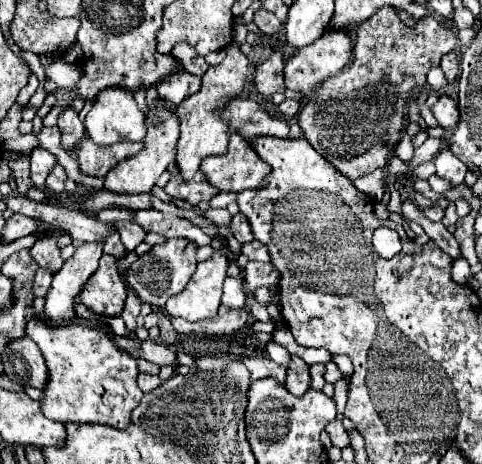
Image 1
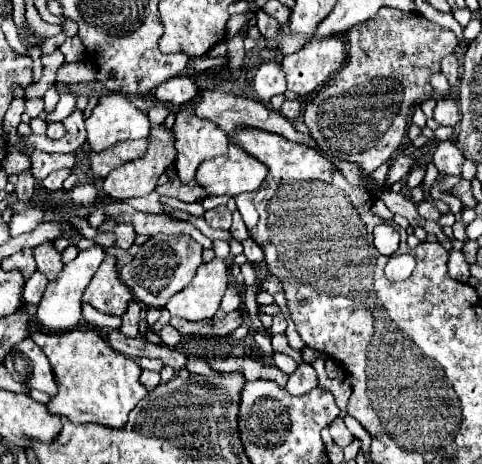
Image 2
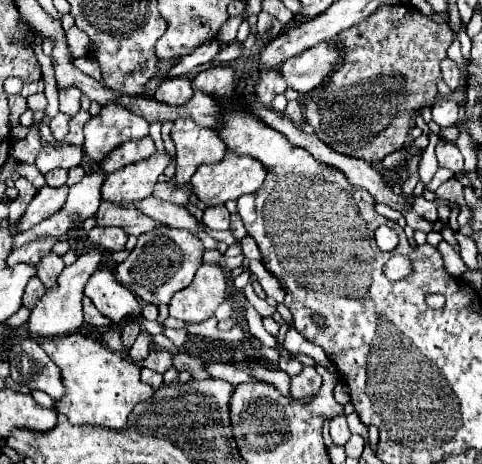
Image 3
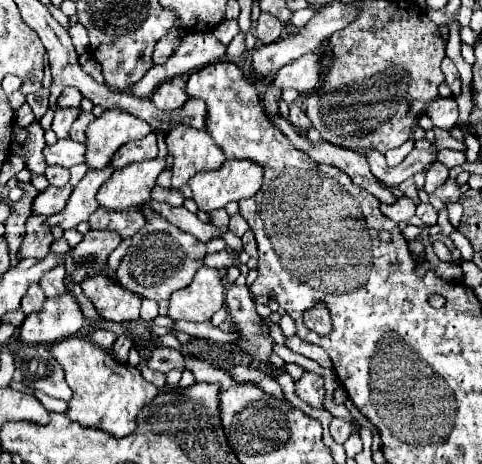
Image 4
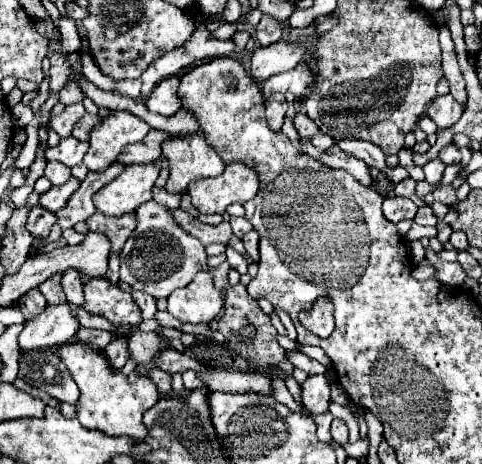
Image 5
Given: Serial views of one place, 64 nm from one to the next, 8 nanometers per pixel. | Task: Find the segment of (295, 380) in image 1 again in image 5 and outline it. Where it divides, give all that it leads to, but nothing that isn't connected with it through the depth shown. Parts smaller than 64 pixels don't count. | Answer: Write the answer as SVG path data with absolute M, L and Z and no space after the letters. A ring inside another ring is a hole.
M324 374L308 376L302 384L302 402L314 414L324 414L330 404L330 386Z

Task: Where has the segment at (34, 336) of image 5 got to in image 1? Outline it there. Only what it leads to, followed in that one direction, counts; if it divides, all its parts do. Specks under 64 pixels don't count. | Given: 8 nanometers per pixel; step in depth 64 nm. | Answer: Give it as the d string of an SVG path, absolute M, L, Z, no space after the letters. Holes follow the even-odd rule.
M102 240L86 242L76 248L74 256L64 262L60 272L54 274L52 286L46 294L46 318L50 324L70 324L76 322L74 302L82 286L96 272L98 260L102 256Z

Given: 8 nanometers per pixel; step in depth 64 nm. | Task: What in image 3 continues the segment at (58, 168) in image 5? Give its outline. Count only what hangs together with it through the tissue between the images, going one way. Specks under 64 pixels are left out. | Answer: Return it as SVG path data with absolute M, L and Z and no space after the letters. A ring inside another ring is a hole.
M52 170L46 174L46 186L64 186L66 184L66 178L68 178L68 170Z

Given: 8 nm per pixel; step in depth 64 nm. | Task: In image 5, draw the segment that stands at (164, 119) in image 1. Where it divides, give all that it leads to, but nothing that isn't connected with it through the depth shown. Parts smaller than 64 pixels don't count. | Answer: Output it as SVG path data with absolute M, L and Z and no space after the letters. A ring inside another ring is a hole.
M132 164L124 172L98 190L94 204L106 216L122 216L134 212L140 204L152 200L152 188L158 178L160 164Z

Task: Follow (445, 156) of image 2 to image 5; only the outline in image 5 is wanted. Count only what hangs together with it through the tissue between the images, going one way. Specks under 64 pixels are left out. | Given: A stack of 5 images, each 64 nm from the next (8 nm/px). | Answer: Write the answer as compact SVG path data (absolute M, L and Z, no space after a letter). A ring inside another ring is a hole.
M448 144L440 150L438 158L444 162L444 164L460 164L460 150L454 146L454 144Z

